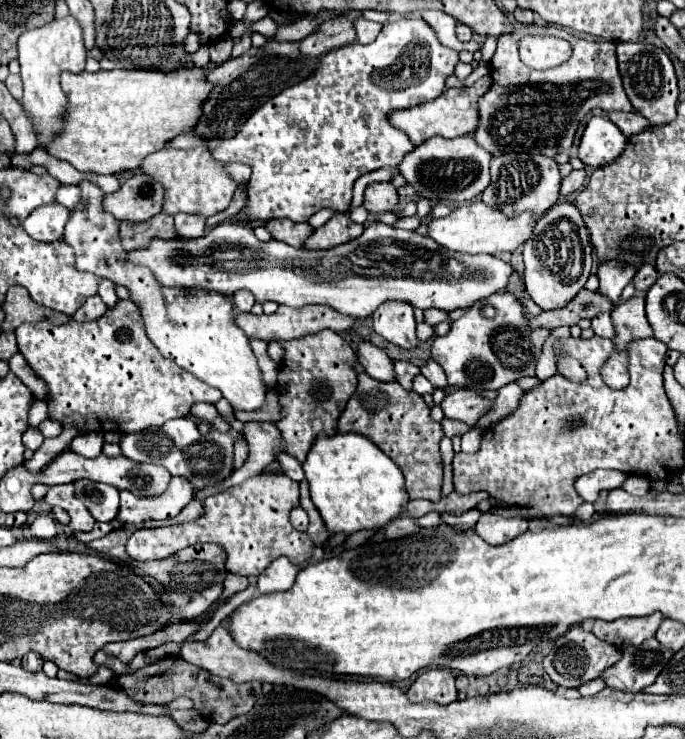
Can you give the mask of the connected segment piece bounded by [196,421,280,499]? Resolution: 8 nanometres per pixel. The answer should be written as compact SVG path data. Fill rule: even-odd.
M250 421L250 423L244 423L244 431L242 433L244 433L244 437L248 441L248 447L250 447L248 461L240 469L236 469L232 477L222 481L218 487L206 487L204 491L198 491L196 499L204 499L204 497L208 497L212 493L224 491L230 485L242 483L244 479L262 473L264 467L268 467L274 461L276 453L280 451L280 433L278 433L278 429L272 423Z

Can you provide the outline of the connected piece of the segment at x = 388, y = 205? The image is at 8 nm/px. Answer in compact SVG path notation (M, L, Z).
M370 183L364 191L364 209L370 213L396 211L398 193L392 183Z

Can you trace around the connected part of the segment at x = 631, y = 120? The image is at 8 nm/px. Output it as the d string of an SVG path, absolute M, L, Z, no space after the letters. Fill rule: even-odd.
M610 111L610 113L606 113L606 117L612 121L612 123L616 123L616 127L626 135L626 137L630 137L630 135L636 135L636 133L640 133L640 131L644 131L650 123L648 123L648 119L646 117L642 117L642 115L636 115L636 113L624 113L624 111Z

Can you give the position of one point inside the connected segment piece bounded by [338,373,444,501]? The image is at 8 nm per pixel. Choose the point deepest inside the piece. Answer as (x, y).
(398, 421)

